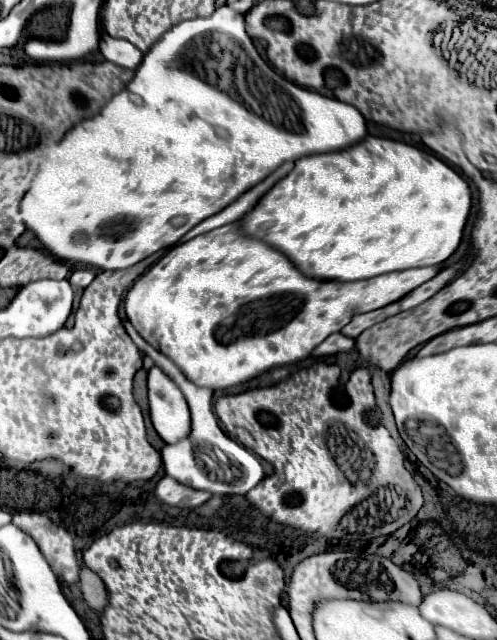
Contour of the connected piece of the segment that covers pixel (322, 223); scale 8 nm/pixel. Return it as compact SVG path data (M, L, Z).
M367 135L343 151L309 155L295 161L293 171L261 197L241 223L247 235L263 239L285 253L307 277L359 281L391 271L443 263L459 247L469 211L471 187L445 161L407 143Z

